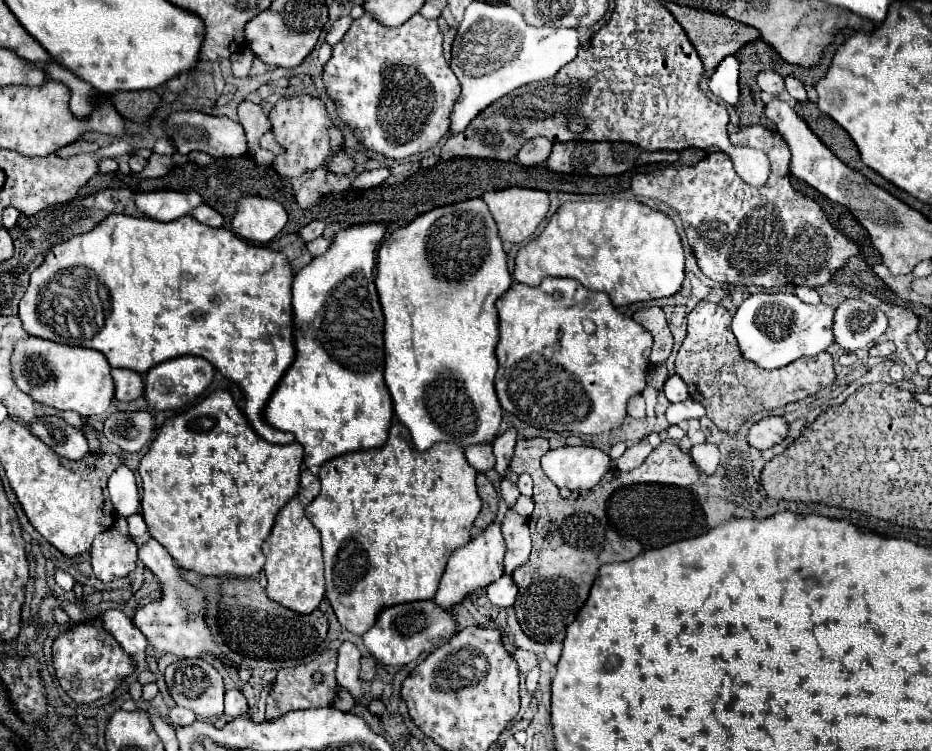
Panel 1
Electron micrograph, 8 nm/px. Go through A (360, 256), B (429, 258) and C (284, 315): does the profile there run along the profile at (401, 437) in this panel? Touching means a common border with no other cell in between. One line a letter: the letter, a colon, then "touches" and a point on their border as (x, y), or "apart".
A: touches (360, 449)
B: touches (431, 446)
C: apart

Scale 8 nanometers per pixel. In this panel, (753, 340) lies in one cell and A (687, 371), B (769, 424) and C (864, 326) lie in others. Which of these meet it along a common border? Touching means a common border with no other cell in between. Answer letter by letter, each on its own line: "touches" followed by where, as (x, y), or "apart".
A: touches (758, 365)
B: apart
C: touches (832, 326)

